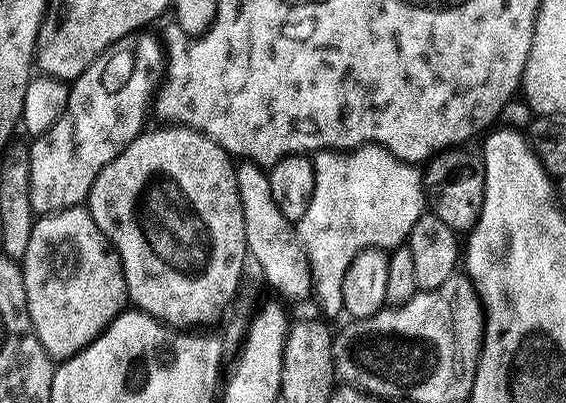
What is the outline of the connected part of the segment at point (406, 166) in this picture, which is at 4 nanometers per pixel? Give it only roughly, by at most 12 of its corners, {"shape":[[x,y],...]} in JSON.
{"shape":[[380,145],[321,151],[298,223],[314,298],[344,313],[356,256],[407,242],[421,170]]}

